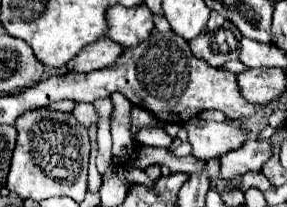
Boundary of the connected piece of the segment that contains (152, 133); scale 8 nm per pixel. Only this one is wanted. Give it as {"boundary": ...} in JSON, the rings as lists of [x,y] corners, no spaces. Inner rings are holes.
{"boundary":[[[146,127],[138,133],[136,137],[142,145],[152,145],[152,147],[170,147],[172,145],[172,137],[158,127]]]}

